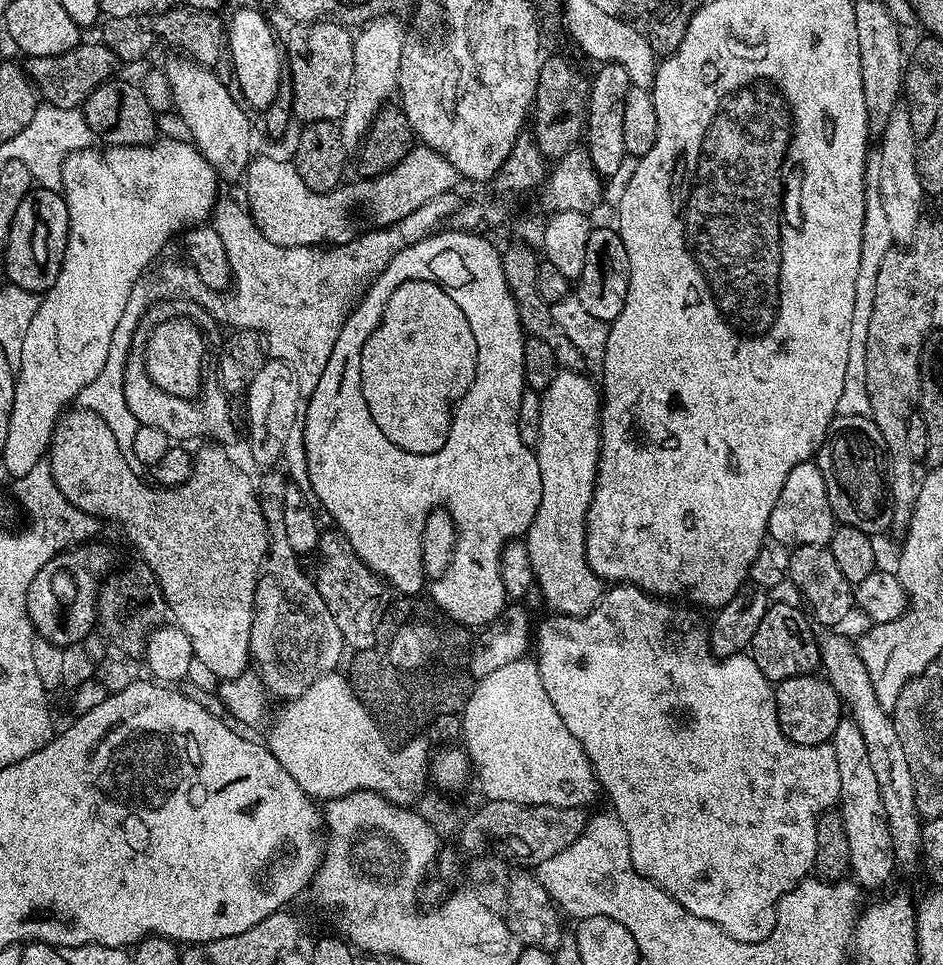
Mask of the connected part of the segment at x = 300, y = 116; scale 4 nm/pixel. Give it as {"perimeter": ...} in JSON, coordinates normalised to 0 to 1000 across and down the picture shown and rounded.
{"perimeter":[[[351,19],[314,23],[309,28],[305,33],[305,50],[303,46],[303,69],[311,82],[311,121],[322,128],[332,128],[335,124],[358,126],[367,118],[367,106],[371,106],[371,85],[375,81],[374,34]]]}

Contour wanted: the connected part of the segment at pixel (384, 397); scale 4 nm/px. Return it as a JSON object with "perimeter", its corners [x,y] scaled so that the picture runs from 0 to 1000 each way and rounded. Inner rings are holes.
{"perimeter":[[[461,290],[426,292],[407,313],[403,336],[386,349],[384,412],[414,458],[439,470],[463,468],[479,444],[481,420],[501,398],[506,375],[503,342],[474,298]]]}

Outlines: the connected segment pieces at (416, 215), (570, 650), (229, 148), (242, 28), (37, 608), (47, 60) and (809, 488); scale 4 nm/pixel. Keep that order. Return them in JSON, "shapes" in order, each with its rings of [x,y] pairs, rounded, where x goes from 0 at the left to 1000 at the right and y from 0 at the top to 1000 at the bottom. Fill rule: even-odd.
{"shapes":[[[[480,197],[464,201],[420,232],[407,235],[394,234],[391,240],[384,242],[382,240],[369,253],[352,253],[344,256],[318,254],[315,257],[300,257],[284,250],[258,215],[255,217],[248,208],[234,206],[227,217],[223,232],[231,242],[236,244],[239,252],[244,253],[243,261],[246,261],[250,274],[251,301],[249,307],[232,312],[228,323],[232,324],[233,328],[244,330],[255,341],[266,341],[271,346],[278,346],[285,370],[301,373],[302,376],[314,373],[314,381],[327,381],[327,385],[339,385],[339,381],[346,383],[346,375],[350,375],[350,363],[354,363],[354,354],[358,354],[358,346],[374,322],[375,312],[387,297],[385,294],[390,289],[391,293],[404,285],[407,277],[426,259],[459,244],[470,233],[467,232],[470,228],[474,229],[479,225],[490,210],[490,204],[486,200],[487,198]]],[[[653,605],[652,607],[637,617],[636,623],[630,627],[619,638],[595,638],[593,636],[582,637],[582,642],[577,642],[573,647],[573,652],[566,655],[566,683],[575,709],[579,711],[579,719],[583,719],[583,727],[587,727],[587,736],[592,736],[592,744],[596,744],[596,748],[600,748],[600,756],[604,756],[604,761],[609,761],[609,765],[613,765],[613,769],[617,773],[617,777],[621,781],[621,785],[628,792],[628,801],[632,804],[633,813],[637,818],[645,820],[645,825],[649,828],[651,836],[651,845],[657,849],[660,856],[664,860],[664,868],[668,873],[668,889],[670,896],[677,902],[677,906],[681,906],[689,914],[694,914],[702,921],[707,928],[714,928],[722,939],[724,939],[732,947],[736,947],[745,953],[752,953],[757,960],[761,960],[774,972],[778,972],[783,976],[808,976],[812,972],[817,972],[817,968],[823,959],[823,940],[827,934],[827,930],[831,925],[838,923],[847,912],[854,911],[862,903],[865,894],[865,850],[871,841],[881,838],[891,827],[891,811],[889,810],[889,785],[884,785],[884,777],[881,770],[869,771],[867,773],[850,773],[844,771],[840,767],[834,765],[834,761],[829,761],[827,749],[823,743],[823,719],[821,716],[820,706],[813,705],[808,698],[808,694],[804,694],[804,690],[797,685],[796,679],[782,678],[779,680],[769,680],[760,682],[756,680],[755,673],[752,667],[753,651],[750,646],[742,644],[742,638],[733,629],[720,630],[720,625],[709,624],[707,621],[699,618],[692,618],[690,613],[683,613],[680,609],[674,609],[671,605]]],[[[187,56],[176,67],[178,87],[182,91],[182,110],[186,119],[197,126],[203,148],[227,172],[234,188],[252,188],[260,181],[265,167],[263,160],[263,120],[260,109],[244,99],[241,86],[233,83],[223,72],[214,68],[198,56]]],[[[255,8],[240,25],[242,47],[246,57],[246,78],[257,89],[258,107],[264,113],[281,114],[295,95],[299,69],[299,50],[293,47],[293,37],[284,21],[271,8]]],[[[98,562],[92,566],[77,566],[67,572],[60,572],[57,578],[49,581],[45,591],[40,591],[40,595],[36,595],[36,603],[32,603],[30,612],[30,635],[37,658],[41,662],[71,669],[99,658],[104,647],[102,597],[109,598],[119,584],[118,570],[106,563]]],[[[86,44],[80,50],[70,52],[70,56],[32,58],[28,62],[30,82],[38,88],[41,103],[59,112],[85,112],[89,103],[105,87],[120,82],[122,75],[119,74],[123,69],[125,69],[123,58],[108,44],[102,44],[102,46]]],[[[854,479],[842,483],[842,487],[834,491],[834,499],[829,499],[829,512],[825,512],[825,520],[821,528],[817,528],[814,555],[823,559],[827,564],[836,564],[835,566],[877,565],[888,542],[880,524],[880,516],[876,512],[876,499],[870,484],[864,479]]]]}

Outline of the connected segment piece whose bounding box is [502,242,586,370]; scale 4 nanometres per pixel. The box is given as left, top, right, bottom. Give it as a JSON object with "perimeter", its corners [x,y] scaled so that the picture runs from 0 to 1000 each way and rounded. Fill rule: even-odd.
{"perimeter":[[[546,251],[532,261],[532,280],[537,284],[537,292],[541,296],[541,303],[545,309],[545,313],[549,317],[549,325],[551,326],[551,336],[556,339],[557,345],[561,349],[574,351],[587,363],[587,371],[591,378],[598,383],[615,383],[620,380],[621,374],[619,368],[613,363],[613,359],[609,359],[609,354],[604,354],[604,349],[597,344],[596,338],[592,338],[592,334],[587,334],[587,325],[585,324],[585,316],[579,313],[579,309],[575,309],[575,305],[571,305],[571,268],[563,256],[555,251]]]}

